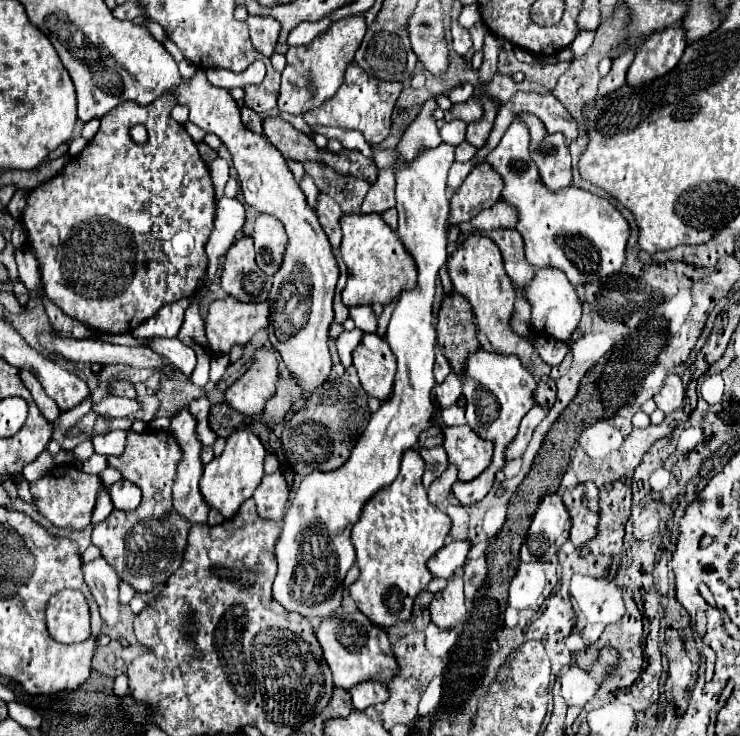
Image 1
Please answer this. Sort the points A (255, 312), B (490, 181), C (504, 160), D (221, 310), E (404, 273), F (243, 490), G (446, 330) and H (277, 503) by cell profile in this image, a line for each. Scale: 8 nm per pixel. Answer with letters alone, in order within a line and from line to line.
A D
B
C
E
F
G
H

